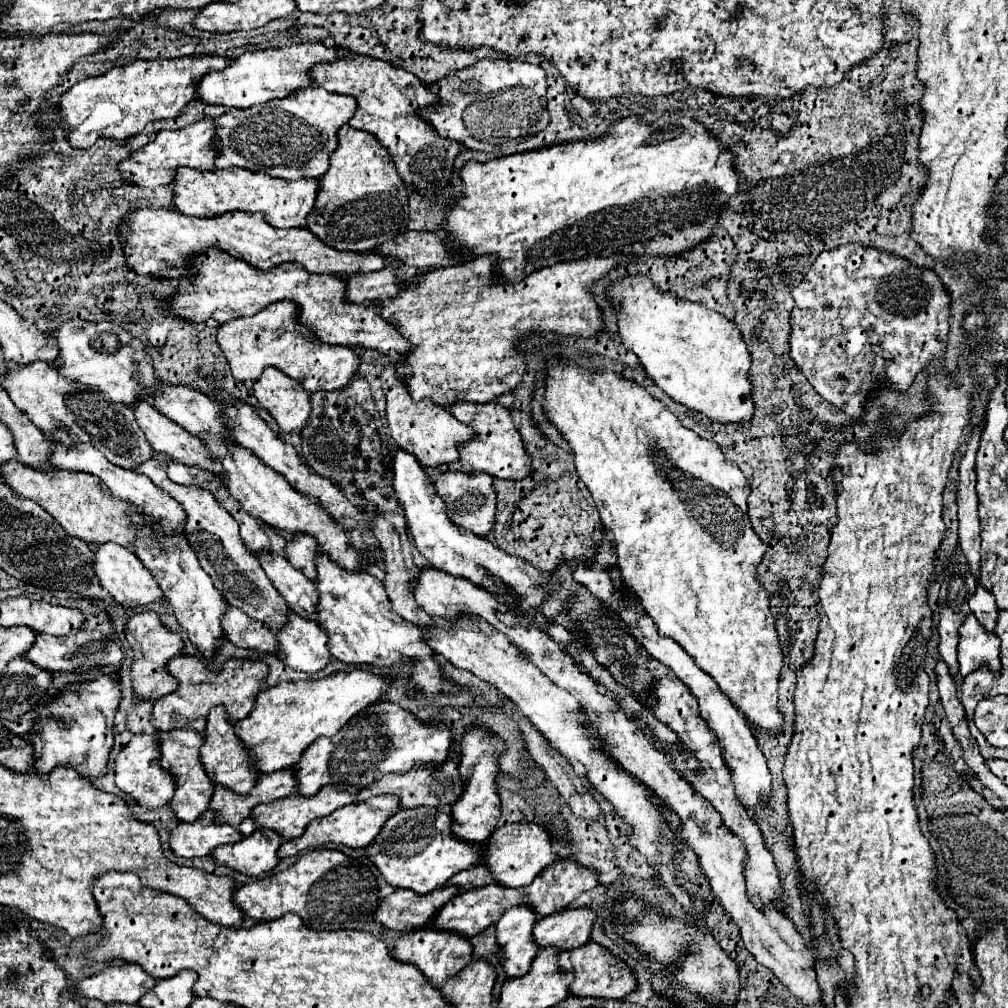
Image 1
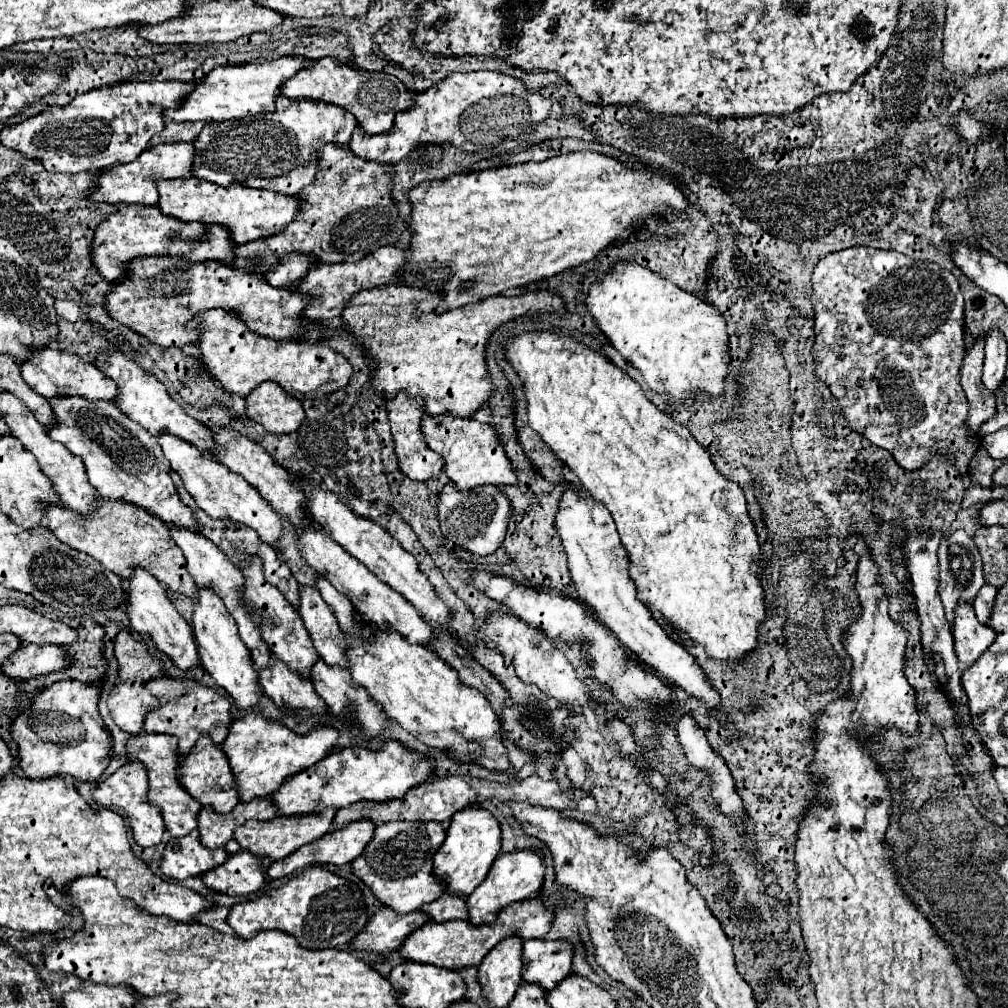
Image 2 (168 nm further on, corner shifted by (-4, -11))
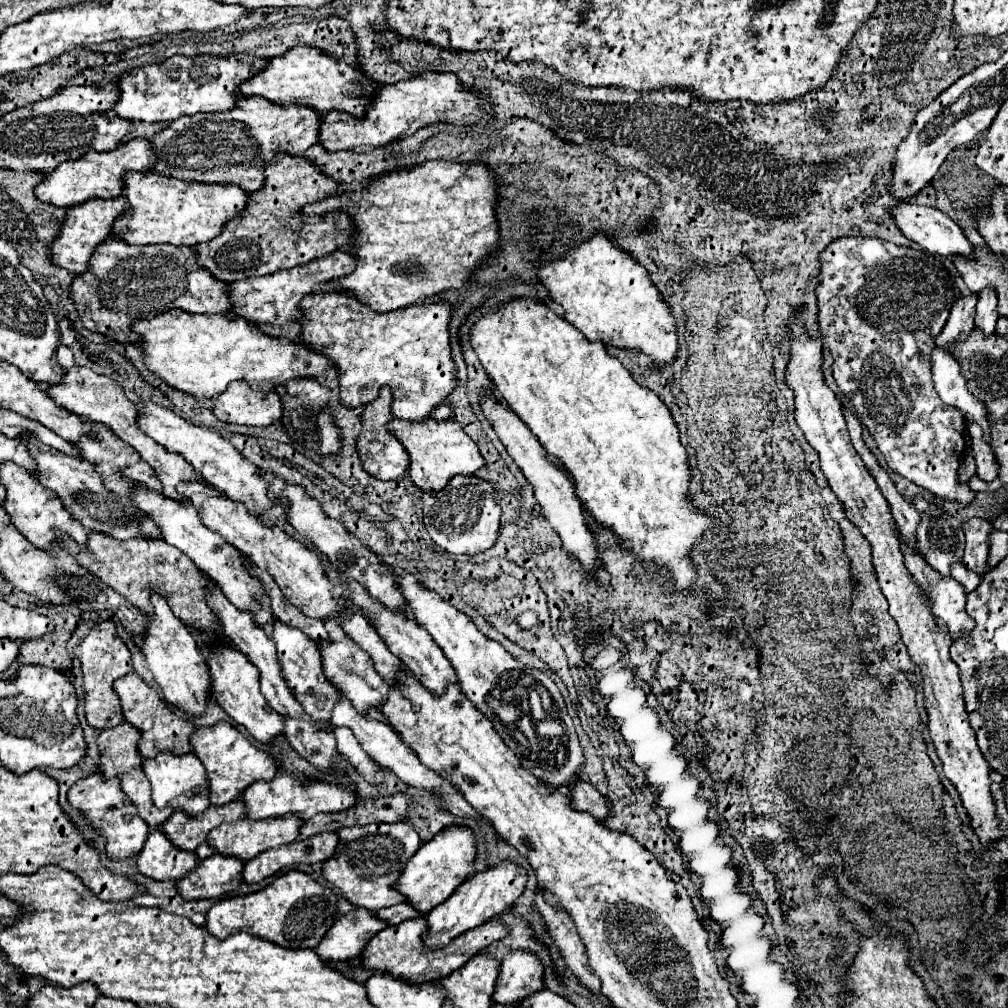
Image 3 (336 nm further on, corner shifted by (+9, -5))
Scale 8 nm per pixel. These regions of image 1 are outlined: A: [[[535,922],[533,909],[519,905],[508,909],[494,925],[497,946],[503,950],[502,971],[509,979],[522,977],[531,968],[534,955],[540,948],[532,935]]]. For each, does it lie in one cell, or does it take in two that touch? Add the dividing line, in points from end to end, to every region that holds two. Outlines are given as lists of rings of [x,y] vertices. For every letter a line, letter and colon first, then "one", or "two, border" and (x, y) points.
A: one

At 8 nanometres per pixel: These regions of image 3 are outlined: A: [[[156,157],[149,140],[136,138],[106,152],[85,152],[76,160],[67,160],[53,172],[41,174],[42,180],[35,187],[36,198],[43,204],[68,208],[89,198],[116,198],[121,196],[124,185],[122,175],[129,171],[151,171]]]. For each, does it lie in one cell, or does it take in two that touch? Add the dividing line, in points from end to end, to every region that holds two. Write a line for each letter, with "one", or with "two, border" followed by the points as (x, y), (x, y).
A: one

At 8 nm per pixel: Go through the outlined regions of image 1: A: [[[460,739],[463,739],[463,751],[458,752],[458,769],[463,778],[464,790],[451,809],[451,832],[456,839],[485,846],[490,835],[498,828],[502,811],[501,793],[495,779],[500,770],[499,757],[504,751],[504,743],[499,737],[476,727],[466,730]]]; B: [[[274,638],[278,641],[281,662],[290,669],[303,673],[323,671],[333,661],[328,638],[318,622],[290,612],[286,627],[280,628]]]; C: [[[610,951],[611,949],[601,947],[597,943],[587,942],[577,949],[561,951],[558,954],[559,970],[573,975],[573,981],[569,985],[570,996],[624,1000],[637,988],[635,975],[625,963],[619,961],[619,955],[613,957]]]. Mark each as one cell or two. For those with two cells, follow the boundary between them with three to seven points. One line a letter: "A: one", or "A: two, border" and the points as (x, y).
A: one
B: one
C: one

